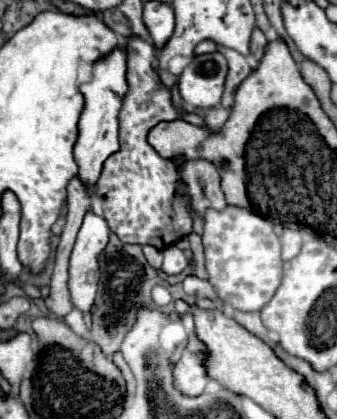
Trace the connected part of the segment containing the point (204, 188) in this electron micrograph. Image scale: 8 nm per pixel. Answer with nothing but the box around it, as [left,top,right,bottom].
[96,37,226,251]

